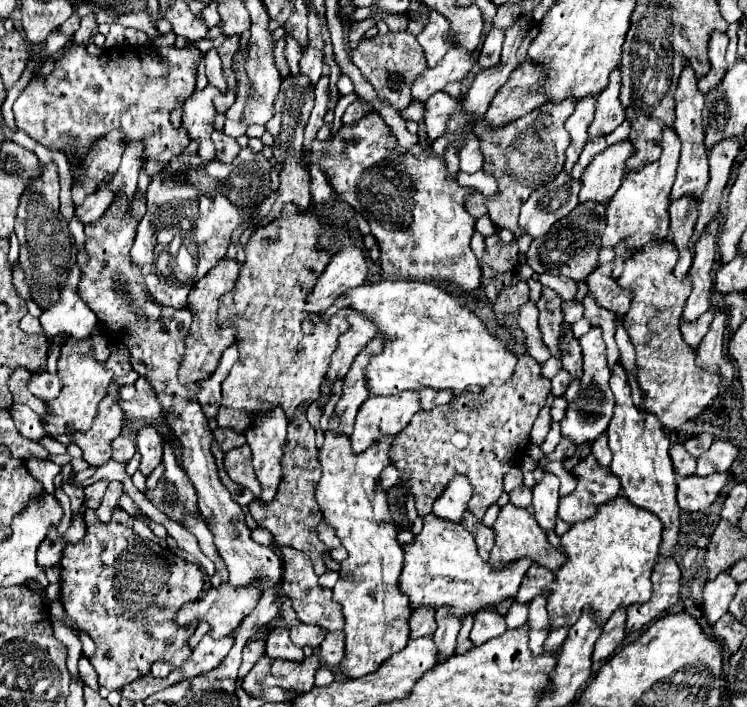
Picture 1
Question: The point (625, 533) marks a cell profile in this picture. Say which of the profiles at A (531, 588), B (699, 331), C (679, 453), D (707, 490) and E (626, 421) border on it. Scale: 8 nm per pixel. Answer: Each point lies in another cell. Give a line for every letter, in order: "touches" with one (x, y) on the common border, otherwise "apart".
A: touches (552, 584)
B: apart
C: apart
D: apart
E: touches (654, 515)

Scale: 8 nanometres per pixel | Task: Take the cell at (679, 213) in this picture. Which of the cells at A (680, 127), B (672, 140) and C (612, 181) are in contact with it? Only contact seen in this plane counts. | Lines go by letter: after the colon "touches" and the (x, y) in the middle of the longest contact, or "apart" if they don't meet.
A: touches (685, 195)
B: touches (669, 218)
C: apart

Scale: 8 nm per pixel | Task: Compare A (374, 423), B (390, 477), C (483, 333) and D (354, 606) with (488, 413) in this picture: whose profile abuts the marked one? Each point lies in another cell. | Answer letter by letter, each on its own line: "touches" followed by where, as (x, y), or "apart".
A: touches (408, 422)
B: touches (398, 469)
C: touches (508, 380)
D: touches (390, 450)

